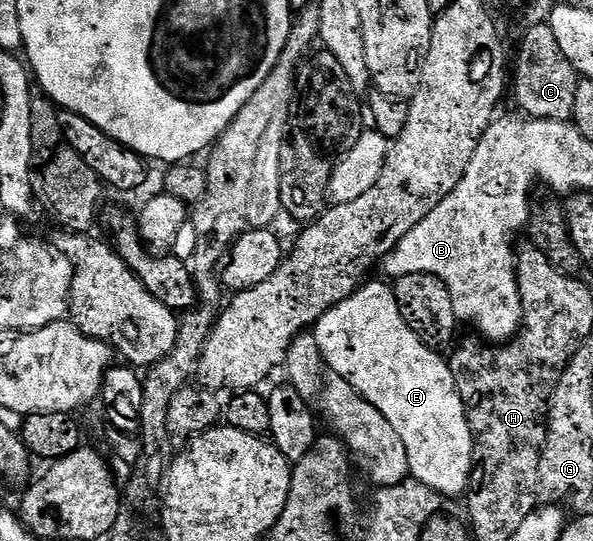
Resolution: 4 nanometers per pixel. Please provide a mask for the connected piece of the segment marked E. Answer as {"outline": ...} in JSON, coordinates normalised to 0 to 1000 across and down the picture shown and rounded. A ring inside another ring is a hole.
{"outline":[[[651,519],[624,521],[607,527],[592,549],[548,577],[548,584],[531,597],[528,616],[550,682],[589,702],[610,736],[622,739],[622,747],[629,747],[629,754],[663,784],[669,806],[676,806],[683,821],[683,835],[690,835],[691,882],[698,889],[730,902],[739,913],[786,915],[801,850],[801,815],[764,702],[759,667],[742,649],[723,645],[693,612],[690,599],[683,599],[676,569],[669,569],[664,534]]]}

